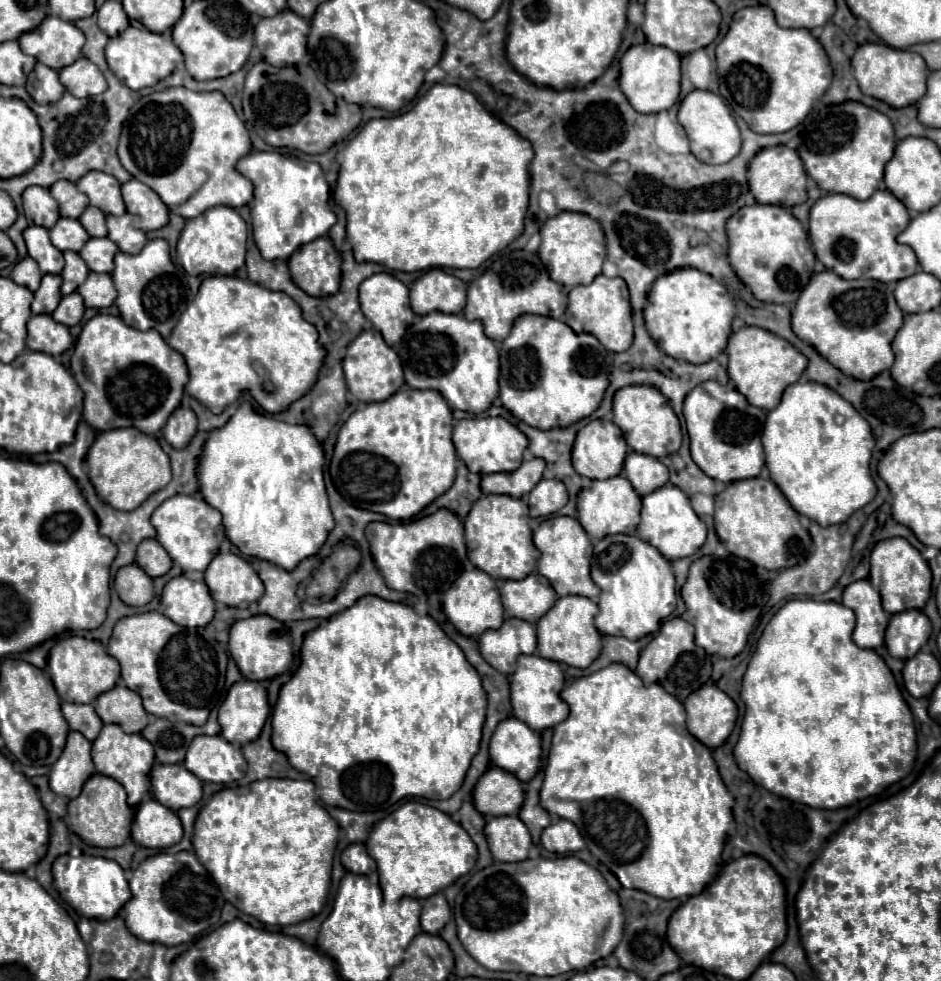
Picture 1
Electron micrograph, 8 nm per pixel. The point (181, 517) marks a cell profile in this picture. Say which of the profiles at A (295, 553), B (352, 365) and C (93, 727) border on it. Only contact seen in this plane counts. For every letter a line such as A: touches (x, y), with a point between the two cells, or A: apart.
A: touches (216, 509)
B: apart
C: apart

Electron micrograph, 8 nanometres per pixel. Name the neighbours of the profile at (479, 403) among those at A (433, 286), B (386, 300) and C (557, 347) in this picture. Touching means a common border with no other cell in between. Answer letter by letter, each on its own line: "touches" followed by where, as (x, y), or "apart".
A: touches (440, 311)
B: touches (406, 331)
C: touches (499, 371)

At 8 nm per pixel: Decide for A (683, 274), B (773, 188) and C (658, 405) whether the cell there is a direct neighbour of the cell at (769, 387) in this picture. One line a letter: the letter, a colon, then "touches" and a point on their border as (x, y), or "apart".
A: touches (727, 342)
B: apart
C: apart

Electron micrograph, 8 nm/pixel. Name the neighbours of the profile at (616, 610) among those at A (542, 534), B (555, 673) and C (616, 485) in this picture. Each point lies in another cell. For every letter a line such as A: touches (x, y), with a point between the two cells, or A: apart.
A: touches (590, 572)
B: apart
C: touches (612, 534)

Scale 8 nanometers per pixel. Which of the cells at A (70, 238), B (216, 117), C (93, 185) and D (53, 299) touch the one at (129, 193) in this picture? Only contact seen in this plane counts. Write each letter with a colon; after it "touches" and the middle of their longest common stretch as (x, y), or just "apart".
A: apart
B: touches (154, 191)
C: touches (122, 198)
D: apart

